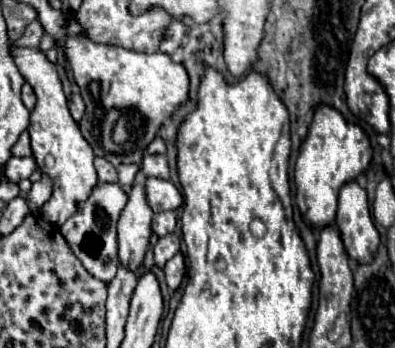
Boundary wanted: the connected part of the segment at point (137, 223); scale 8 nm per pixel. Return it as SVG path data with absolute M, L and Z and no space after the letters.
M133 184L129 202L125 204L117 228L119 228L119 260L129 270L137 270L143 264L145 250L151 236L153 210L145 196L145 184Z

